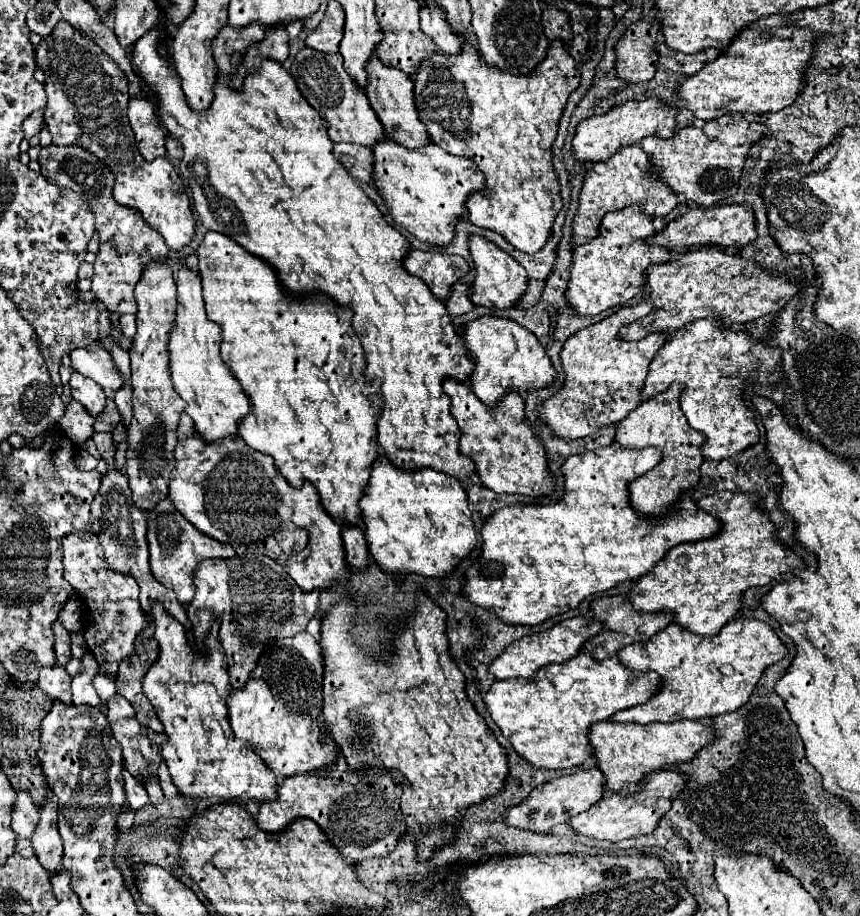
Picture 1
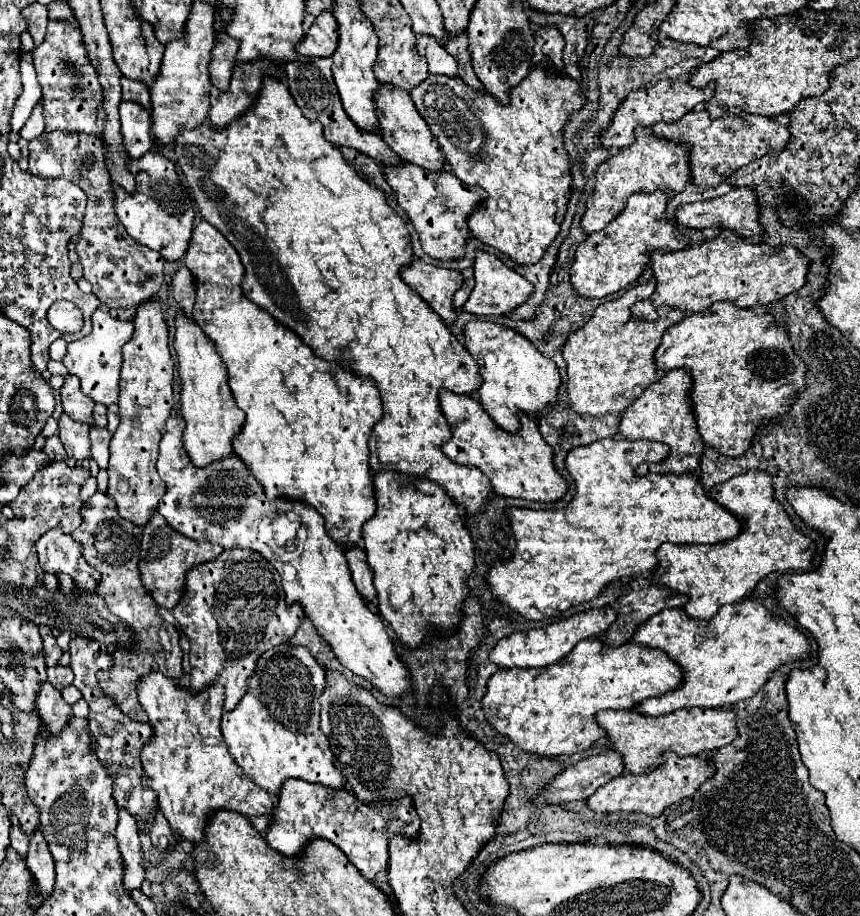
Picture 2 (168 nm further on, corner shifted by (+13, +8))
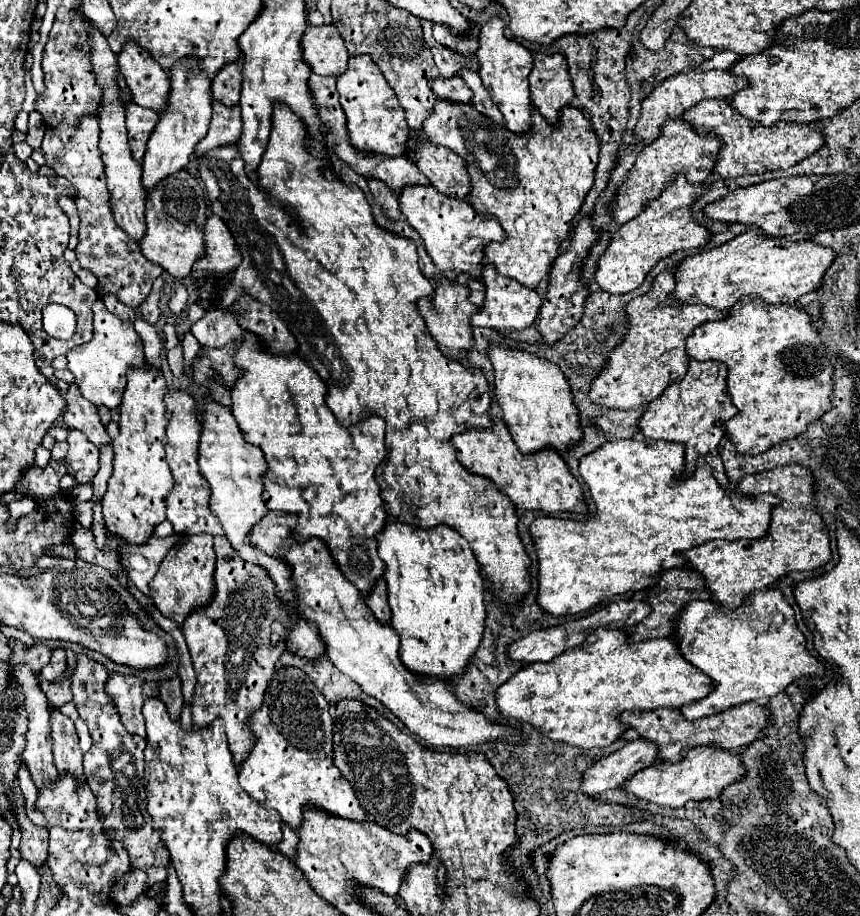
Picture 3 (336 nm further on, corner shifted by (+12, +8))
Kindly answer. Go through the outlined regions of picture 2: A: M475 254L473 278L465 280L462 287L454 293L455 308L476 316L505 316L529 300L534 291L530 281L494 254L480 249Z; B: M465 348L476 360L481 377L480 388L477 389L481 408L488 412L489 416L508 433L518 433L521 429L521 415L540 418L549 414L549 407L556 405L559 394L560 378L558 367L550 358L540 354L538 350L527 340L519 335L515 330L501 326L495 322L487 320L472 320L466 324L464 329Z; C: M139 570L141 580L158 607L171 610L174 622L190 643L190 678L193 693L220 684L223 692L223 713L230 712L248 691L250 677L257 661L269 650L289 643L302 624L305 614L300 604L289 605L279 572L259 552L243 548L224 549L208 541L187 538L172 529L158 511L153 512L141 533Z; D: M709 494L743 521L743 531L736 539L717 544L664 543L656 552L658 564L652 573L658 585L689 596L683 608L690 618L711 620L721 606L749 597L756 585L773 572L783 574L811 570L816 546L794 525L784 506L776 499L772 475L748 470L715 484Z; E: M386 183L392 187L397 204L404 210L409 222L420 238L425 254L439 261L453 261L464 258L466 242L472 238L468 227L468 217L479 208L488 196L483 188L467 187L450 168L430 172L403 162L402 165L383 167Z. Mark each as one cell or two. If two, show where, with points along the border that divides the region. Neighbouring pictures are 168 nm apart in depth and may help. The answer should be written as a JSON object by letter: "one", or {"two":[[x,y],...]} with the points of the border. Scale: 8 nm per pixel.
{"A":{"two":[[473,276],[473,288],[461,309]]},"B":"one","C":{"two":[[223,550],[215,558],[200,563],[186,574],[185,589],[171,611]]},"D":"one","E":"one"}

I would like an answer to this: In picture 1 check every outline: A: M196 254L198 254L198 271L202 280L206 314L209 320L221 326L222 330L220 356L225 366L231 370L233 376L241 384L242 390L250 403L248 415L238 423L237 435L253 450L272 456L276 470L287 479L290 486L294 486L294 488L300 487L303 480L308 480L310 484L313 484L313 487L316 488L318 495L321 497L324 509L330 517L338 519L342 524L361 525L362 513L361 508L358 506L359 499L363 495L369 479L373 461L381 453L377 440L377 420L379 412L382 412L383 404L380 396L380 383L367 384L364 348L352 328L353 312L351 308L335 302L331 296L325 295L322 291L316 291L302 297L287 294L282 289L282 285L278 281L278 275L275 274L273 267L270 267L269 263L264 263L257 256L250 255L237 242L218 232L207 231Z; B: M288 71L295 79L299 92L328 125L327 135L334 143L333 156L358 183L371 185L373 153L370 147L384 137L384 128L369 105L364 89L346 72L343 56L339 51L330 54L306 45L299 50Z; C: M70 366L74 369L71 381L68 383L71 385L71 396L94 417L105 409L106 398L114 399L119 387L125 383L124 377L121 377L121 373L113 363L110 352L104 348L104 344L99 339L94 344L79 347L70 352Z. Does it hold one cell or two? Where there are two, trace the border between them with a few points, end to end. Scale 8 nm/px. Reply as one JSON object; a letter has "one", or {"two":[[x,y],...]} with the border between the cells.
{"A":"one","B":{"two":[[334,143],[351,142],[369,147]]},"C":{"two":[[74,371],[78,371],[96,381],[102,387],[106,397]]}}

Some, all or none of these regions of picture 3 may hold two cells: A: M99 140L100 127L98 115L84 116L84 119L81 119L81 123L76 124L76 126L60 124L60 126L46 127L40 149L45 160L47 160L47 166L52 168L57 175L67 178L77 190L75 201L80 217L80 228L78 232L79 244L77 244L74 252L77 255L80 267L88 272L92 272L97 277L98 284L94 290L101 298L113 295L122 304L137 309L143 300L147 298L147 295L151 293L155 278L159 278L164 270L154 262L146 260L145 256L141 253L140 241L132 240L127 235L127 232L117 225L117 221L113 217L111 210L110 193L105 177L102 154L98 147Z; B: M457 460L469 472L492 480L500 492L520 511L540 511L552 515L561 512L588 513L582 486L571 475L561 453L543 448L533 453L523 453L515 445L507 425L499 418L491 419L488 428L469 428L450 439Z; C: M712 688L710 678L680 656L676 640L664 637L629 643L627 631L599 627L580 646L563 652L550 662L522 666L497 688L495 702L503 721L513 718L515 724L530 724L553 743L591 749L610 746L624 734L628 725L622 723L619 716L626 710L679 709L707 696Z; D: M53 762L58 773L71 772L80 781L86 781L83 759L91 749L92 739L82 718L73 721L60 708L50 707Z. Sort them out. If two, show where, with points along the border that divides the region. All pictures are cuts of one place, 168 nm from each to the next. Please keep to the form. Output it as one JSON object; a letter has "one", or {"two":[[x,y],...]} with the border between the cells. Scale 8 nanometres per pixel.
{"A":"one","B":"one","C":"one","D":{"two":[[74,721],[79,747],[83,753]]}}

